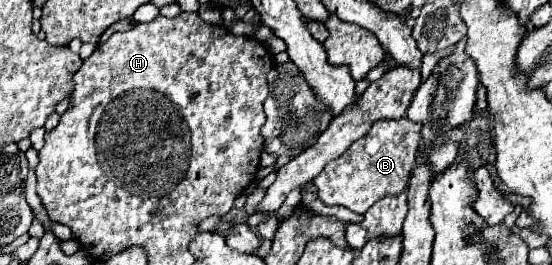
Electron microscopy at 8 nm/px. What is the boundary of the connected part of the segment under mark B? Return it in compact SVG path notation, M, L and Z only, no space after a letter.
M407 117L375 123L369 133L357 139L341 157L329 161L313 181L317 197L325 205L343 205L355 213L365 213L385 195L401 193L407 187L407 173L415 167L421 145L421 123Z

